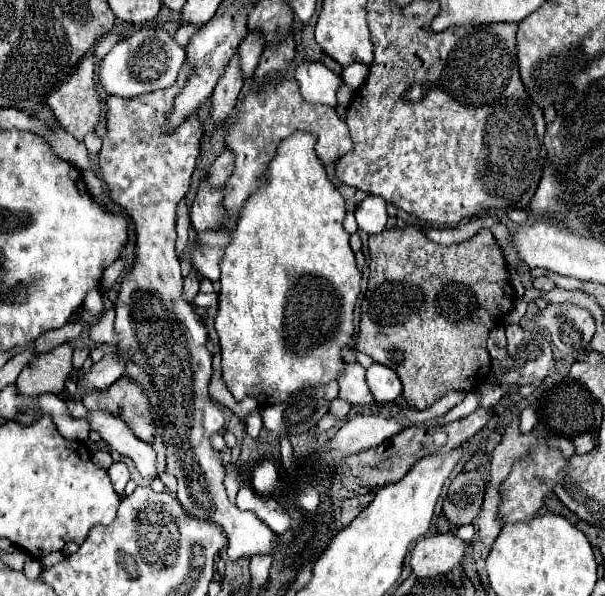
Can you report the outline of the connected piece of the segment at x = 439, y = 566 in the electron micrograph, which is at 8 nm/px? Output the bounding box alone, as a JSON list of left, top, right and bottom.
[410,533,466,577]

